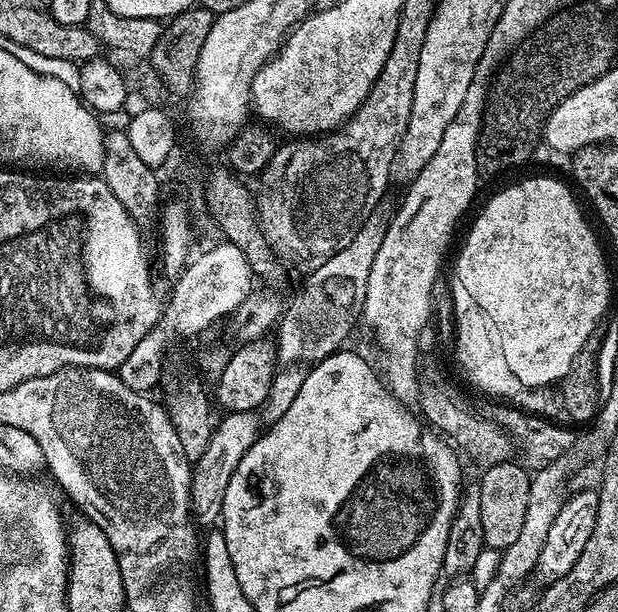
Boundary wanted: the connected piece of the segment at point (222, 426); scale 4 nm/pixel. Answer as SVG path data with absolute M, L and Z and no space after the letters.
M235 412L224 414L222 420L214 426L211 441L207 449L195 463L192 472L190 492L190 512L194 522L201 525L214 525L220 520L223 499L226 498L227 485L231 481L231 475L242 461L245 453L256 444L259 436L258 422L251 420L250 412Z

